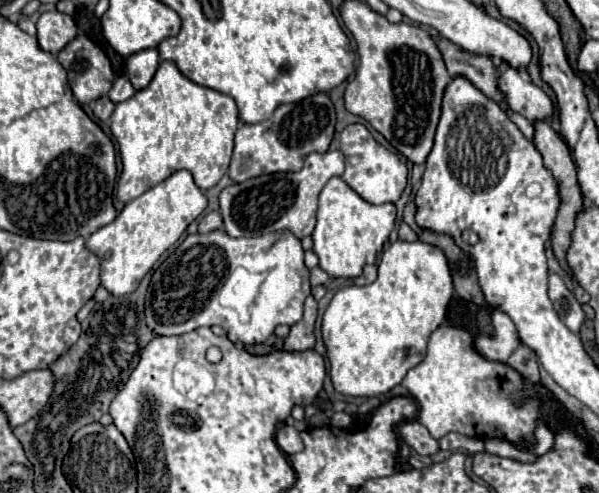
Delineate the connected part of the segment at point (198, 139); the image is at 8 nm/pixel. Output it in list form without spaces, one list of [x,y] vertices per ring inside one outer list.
[[[163,60],[149,86],[137,90],[129,100],[119,102],[111,116],[111,132],[119,142],[119,152],[123,160],[117,198],[123,202],[131,202],[143,192],[155,188],[159,182],[163,182],[167,176],[171,176],[177,170],[189,170],[195,178],[195,184],[201,190],[215,186],[229,168],[233,152],[233,134],[237,130],[237,124],[239,124],[239,110],[231,96],[225,96],[217,90],[191,82],[179,72],[175,62]]]

